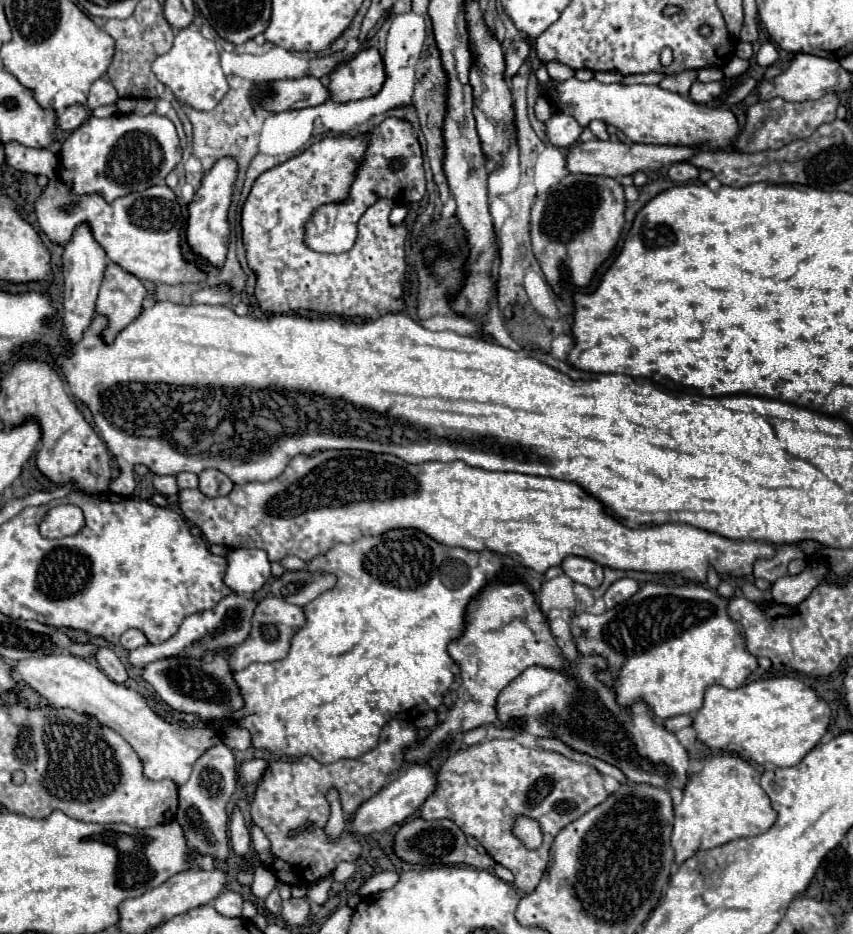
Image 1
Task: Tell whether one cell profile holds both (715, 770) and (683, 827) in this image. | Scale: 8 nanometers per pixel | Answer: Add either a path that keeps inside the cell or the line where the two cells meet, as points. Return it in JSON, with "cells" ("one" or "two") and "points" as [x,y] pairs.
{"cells":"one","points":[[705,798],[698,820]]}

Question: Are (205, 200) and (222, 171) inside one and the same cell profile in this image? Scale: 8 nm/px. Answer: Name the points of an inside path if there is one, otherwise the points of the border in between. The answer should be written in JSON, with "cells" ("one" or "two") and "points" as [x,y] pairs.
{"cells":"one","points":[[209,189]]}

